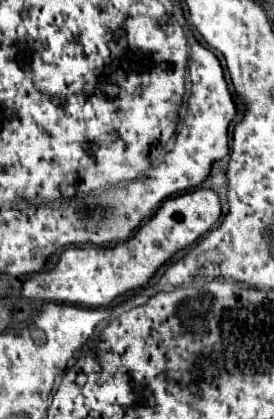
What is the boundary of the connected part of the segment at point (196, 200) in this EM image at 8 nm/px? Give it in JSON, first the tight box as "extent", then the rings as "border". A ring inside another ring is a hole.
{"extent":[24,189,222,307],"border":[[[196,189],[162,203],[162,207],[140,227],[140,231],[114,247],[68,249],[62,253],[56,269],[32,275],[24,287],[24,299],[58,301],[82,307],[108,307],[118,295],[144,287],[154,273],[198,237],[208,233],[222,213],[220,197],[208,189]]]}

